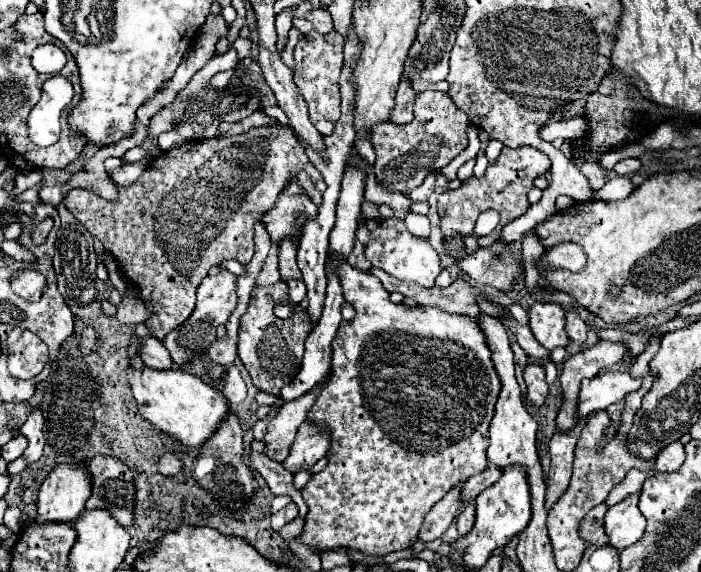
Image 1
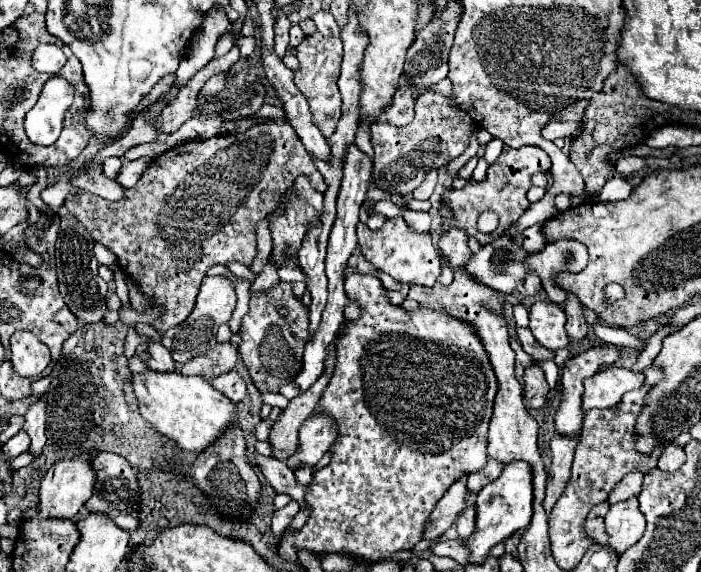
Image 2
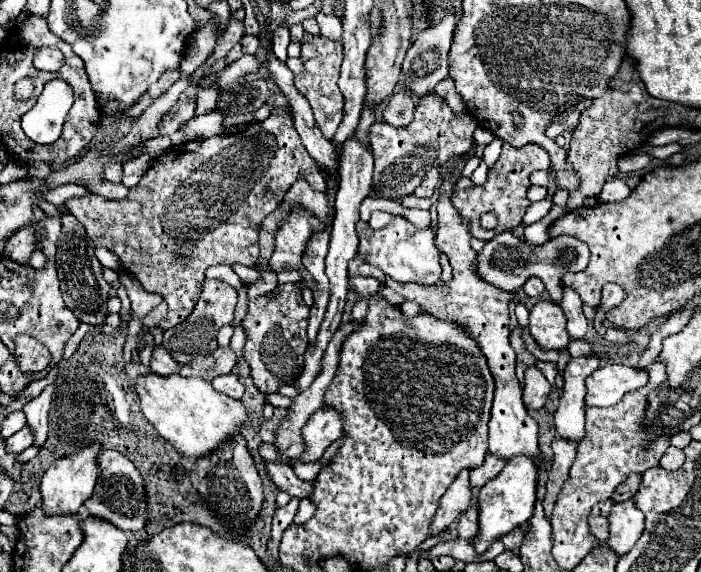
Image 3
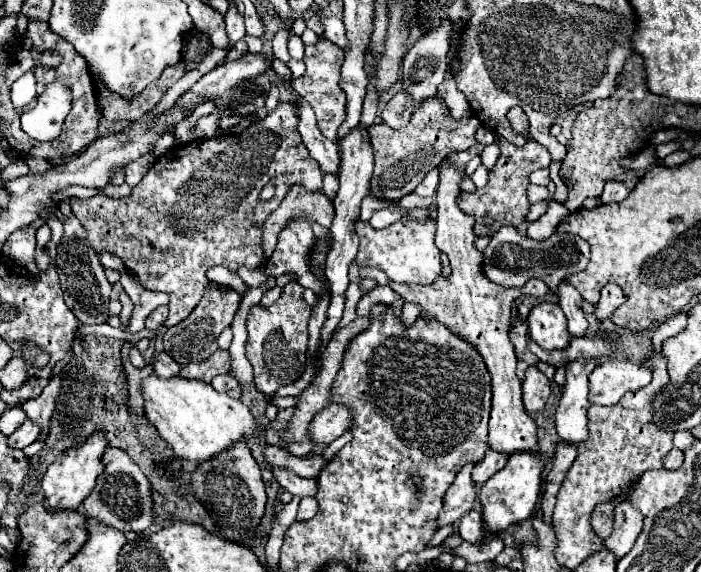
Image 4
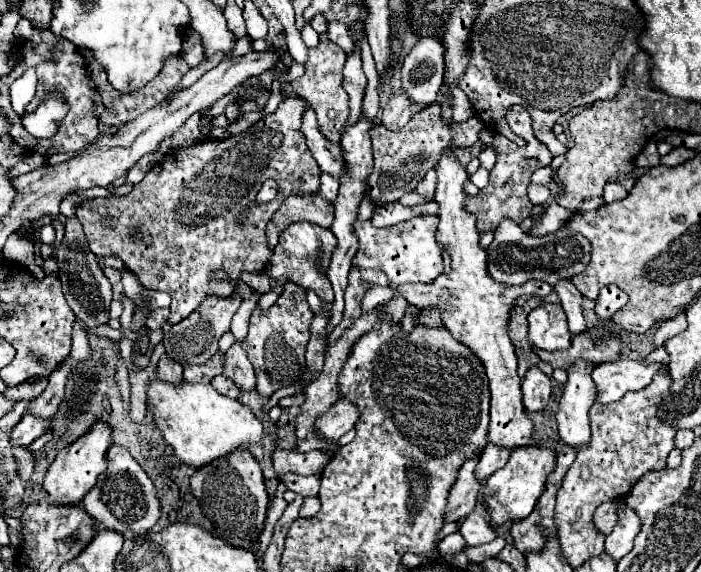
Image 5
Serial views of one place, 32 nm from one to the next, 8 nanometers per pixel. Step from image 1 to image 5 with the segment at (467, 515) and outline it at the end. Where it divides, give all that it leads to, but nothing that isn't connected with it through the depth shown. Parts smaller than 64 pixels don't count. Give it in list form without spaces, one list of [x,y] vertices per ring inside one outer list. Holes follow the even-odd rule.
[[[470,512],[470,516],[466,516],[462,520],[462,528],[460,528],[460,534],[464,536],[464,540],[470,544],[470,546],[480,546],[484,542],[492,542],[498,534],[496,530],[484,520],[484,516],[480,512]]]

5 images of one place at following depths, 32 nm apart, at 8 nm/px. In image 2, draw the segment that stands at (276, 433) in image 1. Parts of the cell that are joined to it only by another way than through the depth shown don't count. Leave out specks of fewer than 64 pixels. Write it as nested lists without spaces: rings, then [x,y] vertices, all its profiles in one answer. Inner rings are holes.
[[[330,346],[328,360],[326,360],[326,372],[322,374],[322,378],[308,392],[304,392],[296,400],[290,400],[288,406],[278,416],[278,420],[272,424],[268,442],[272,446],[272,456],[274,458],[286,460],[290,454],[296,452],[299,444],[298,428],[314,412],[326,384],[330,382],[332,368],[334,368],[334,356],[336,356],[336,350],[334,350],[334,346]]]

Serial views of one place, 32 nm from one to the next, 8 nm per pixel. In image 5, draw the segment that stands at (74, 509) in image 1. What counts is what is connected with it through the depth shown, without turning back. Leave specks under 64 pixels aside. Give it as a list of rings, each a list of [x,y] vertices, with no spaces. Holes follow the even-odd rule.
[[[94,424],[92,430],[78,442],[70,444],[56,456],[44,476],[44,490],[48,492],[50,504],[80,504],[82,498],[94,488],[96,478],[106,468],[106,450],[110,448],[110,428],[106,424]]]

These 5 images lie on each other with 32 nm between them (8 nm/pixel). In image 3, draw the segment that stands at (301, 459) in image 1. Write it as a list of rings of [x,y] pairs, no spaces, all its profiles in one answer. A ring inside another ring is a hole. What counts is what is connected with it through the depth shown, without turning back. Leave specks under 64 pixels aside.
[[[322,408],[318,412],[314,412],[308,420],[308,424],[304,424],[304,456],[300,458],[292,458],[292,462],[300,460],[300,462],[316,462],[322,458],[324,450],[338,440],[342,434],[342,416],[338,416],[336,412],[332,412],[332,408]]]

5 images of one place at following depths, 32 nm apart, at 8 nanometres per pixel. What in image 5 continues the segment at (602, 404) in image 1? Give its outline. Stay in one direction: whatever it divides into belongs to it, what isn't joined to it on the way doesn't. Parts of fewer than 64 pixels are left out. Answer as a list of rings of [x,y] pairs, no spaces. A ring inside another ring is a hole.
[[[614,360],[598,364],[590,374],[596,386],[596,402],[612,404],[628,390],[646,388],[658,370],[660,364],[646,364],[644,360]]]

